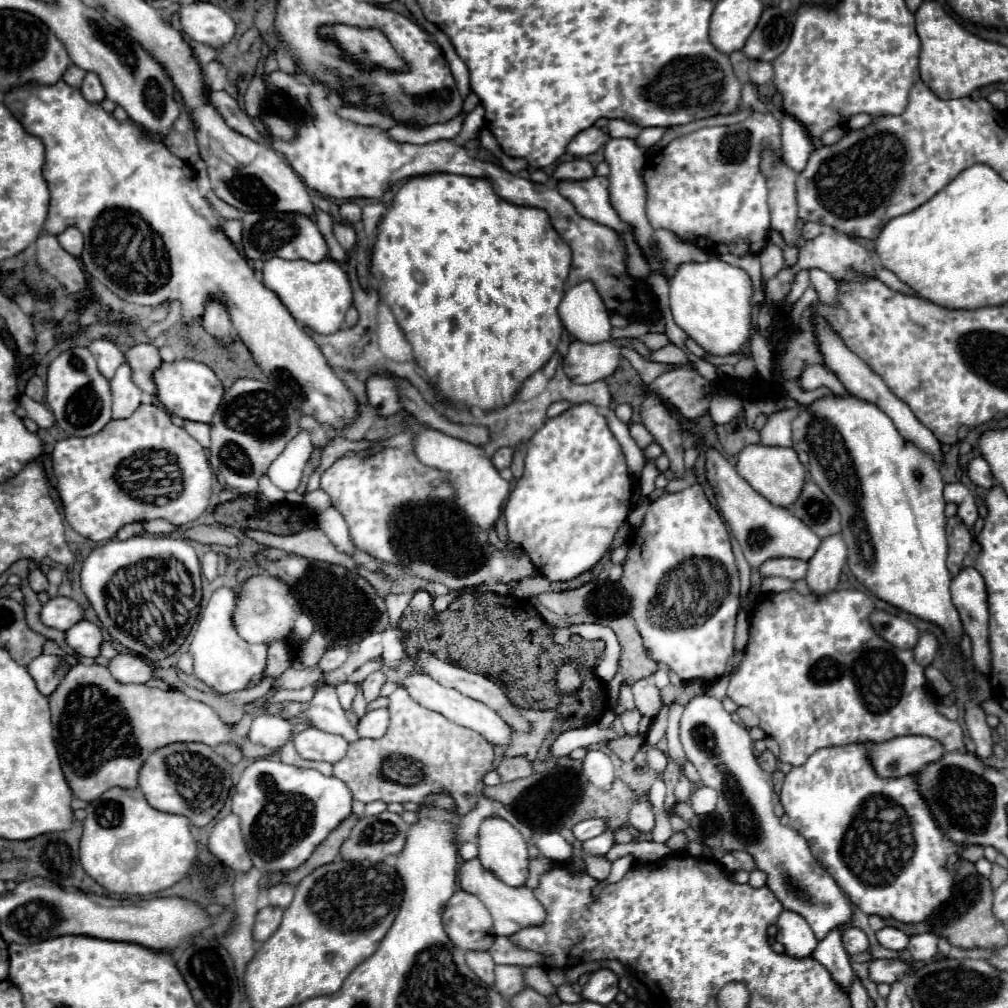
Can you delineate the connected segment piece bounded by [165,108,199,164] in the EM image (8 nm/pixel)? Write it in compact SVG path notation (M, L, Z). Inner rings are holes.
M187 108L181 110L179 120L173 124L173 130L169 132L167 140L165 140L167 148L179 156L181 160L185 160L187 164L195 164L199 160L199 148L197 148L197 138L195 138L195 126L189 118Z

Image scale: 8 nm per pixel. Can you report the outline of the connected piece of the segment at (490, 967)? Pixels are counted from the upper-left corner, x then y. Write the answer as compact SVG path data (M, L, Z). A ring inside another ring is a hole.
M467 952L465 954L465 960L469 964L469 968L485 982L485 984L495 984L495 962L493 958L489 956L489 952Z

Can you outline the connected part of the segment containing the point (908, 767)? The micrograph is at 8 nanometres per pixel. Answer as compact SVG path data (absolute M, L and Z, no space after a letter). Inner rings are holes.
M899 736L887 742L869 744L867 756L877 776L899 778L915 774L923 764L939 760L939 756L943 756L943 746L927 736Z

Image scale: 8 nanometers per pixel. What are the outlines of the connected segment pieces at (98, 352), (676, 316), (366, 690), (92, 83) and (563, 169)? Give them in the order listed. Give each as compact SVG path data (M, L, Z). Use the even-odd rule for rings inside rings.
M95 340L91 342L91 354L101 360L99 364L99 372L111 380L111 376L115 374L115 370L125 362L123 360L123 352L109 340Z
M709 260L703 264L683 264L669 282L671 312L675 324L687 332L707 354L731 356L751 338L751 296L753 284L745 270Z
M377 670L377 672L373 672L373 674L369 674L365 678L365 682L363 682L363 694L365 694L367 702L375 700L381 694L381 686L385 682L387 682L387 678L385 678L385 674L381 670Z
M87 72L85 74L83 84L81 84L81 92L83 92L83 96L85 96L87 102L101 102L105 98L101 80L99 80L99 76L95 72Z
M569 160L561 162L553 176L555 180L587 180L595 176L595 170L587 160Z

